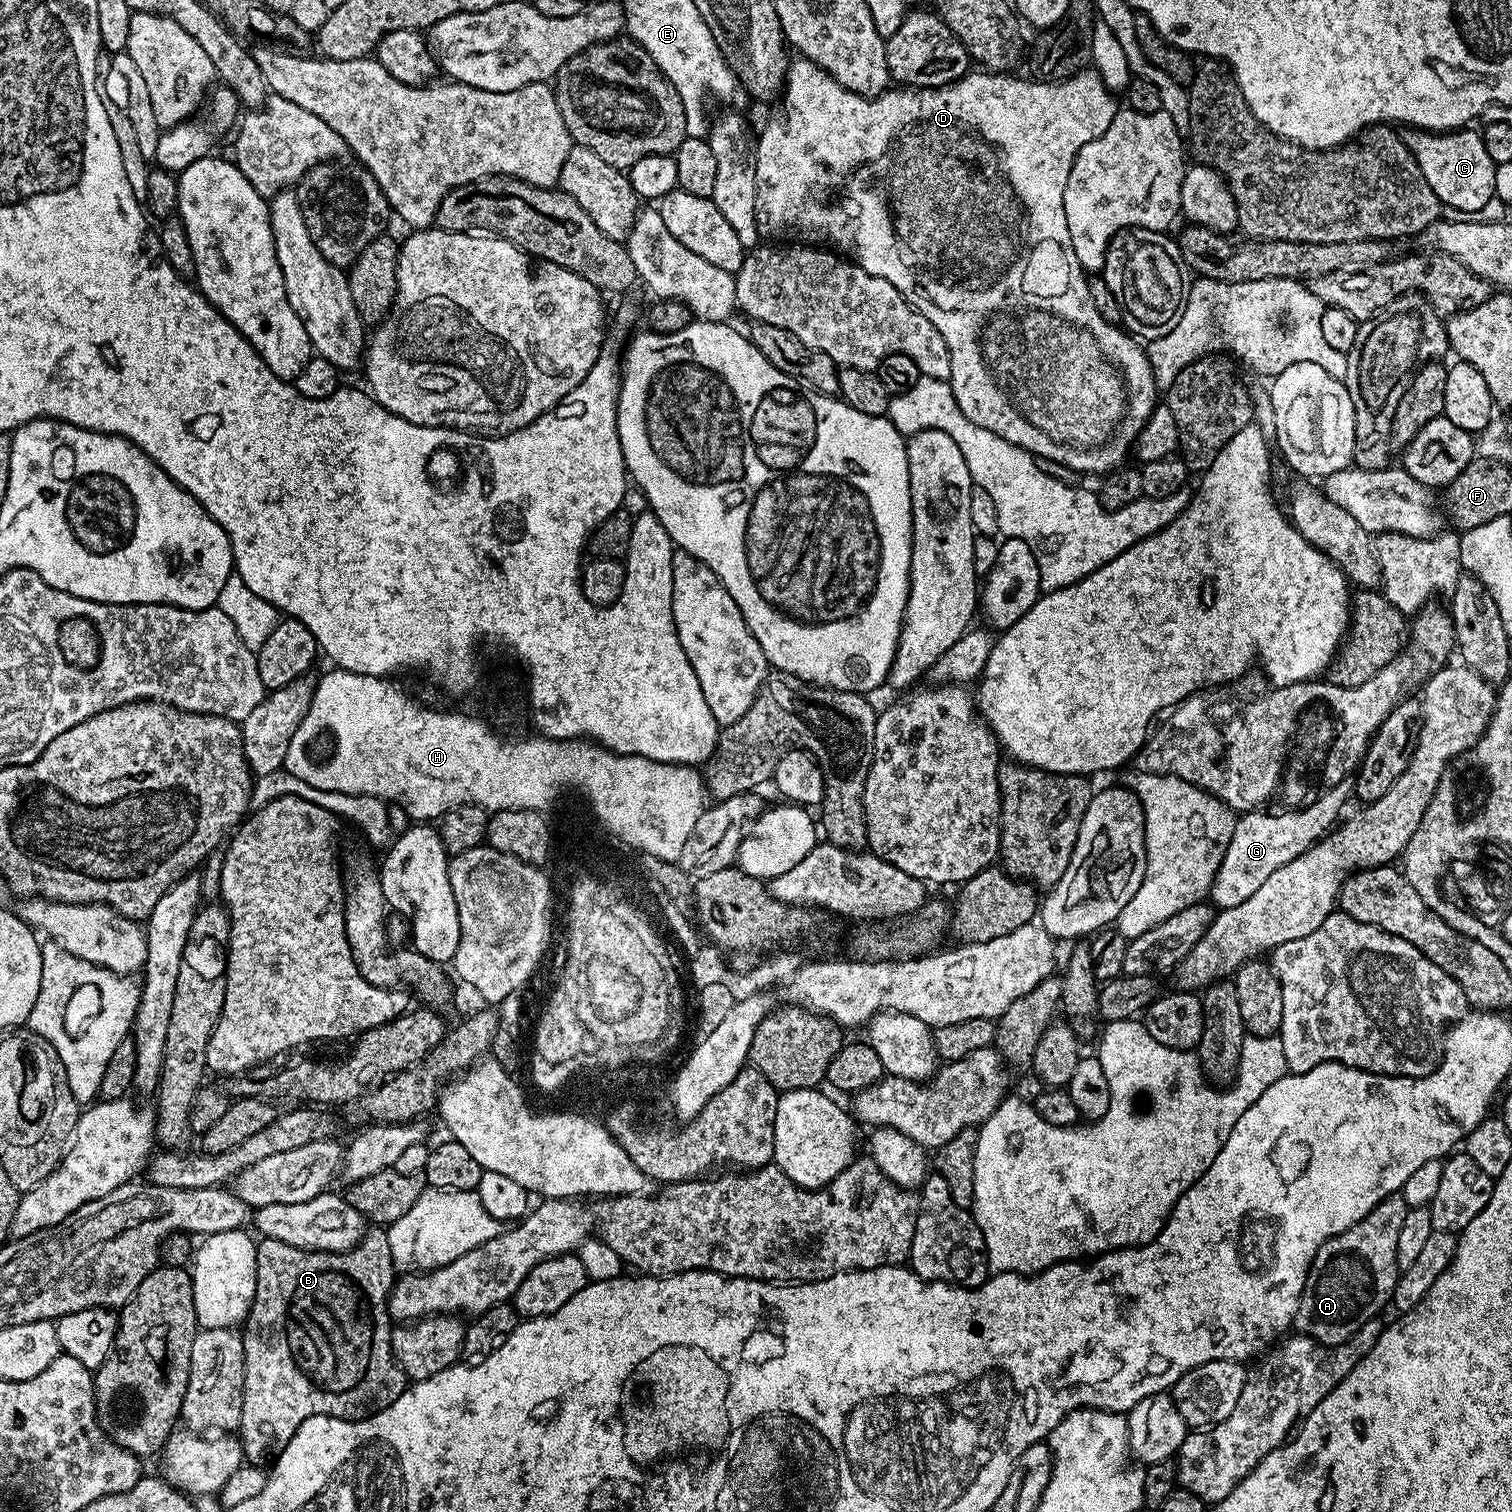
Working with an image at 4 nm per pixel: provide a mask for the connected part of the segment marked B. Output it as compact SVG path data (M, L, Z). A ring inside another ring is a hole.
M372 1226L348 1252L308 1251L298 1246L286 1245L282 1241L261 1239L257 1250L257 1288L254 1290L252 1306L248 1317L242 1324L244 1338L244 1401L242 1418L238 1429L238 1439L244 1448L247 1463L263 1465L264 1460L271 1461L280 1455L280 1451L294 1438L298 1426L311 1416L333 1416L343 1420L365 1420L373 1412L380 1412L390 1406L404 1393L406 1377L392 1356L392 1330L394 1321L388 1315L388 1295L398 1276L398 1269L390 1254L390 1238L380 1226Z

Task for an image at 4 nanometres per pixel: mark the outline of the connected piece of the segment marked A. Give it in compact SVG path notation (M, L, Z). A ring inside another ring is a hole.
M1403 1195L1387 1196L1366 1218L1350 1230L1330 1238L1312 1259L1306 1286L1296 1307L1294 1328L1299 1335L1309 1336L1320 1344L1342 1344L1368 1320L1381 1315L1384 1304L1392 1299L1398 1269L1398 1234L1409 1207Z

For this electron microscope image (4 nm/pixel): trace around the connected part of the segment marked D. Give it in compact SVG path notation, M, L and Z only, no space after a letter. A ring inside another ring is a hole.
M796 58L789 63L786 79L782 85L782 101L784 100L784 117L781 120L772 120L755 141L756 149L756 229L761 238L768 242L795 242L800 246L827 246L840 254L847 254L855 263L859 264L862 270L874 274L878 278L886 278L894 290L898 290L906 298L906 302L916 308L933 326L942 334L946 346L950 350L950 381L952 393L958 402L958 410L974 422L974 426L982 426L982 430L990 430L1006 442L1017 444L1019 448L1025 448L1037 458L1053 460L1062 466L1072 468L1076 472L1085 474L1107 474L1123 465L1124 460L1133 451L1134 445L1139 441L1140 431L1144 429L1145 422L1150 418L1152 409L1158 403L1158 389L1154 382L1152 367L1148 361L1148 354L1145 345L1137 337L1129 334L1123 327L1106 322L1098 310L1095 309L1094 302L1091 301L1088 280L1081 264L1074 262L1072 254L1072 243L1070 242L1070 226L1066 226L1066 210L1064 209L1064 195L1066 194L1066 182L1070 178L1070 170L1074 166L1074 158L1086 142L1094 142L1102 134L1106 134L1106 126L1114 122L1118 111L1116 105L1117 97L1102 82L1102 78L1094 70L1081 70L1075 76L1069 76L1067 80L1054 80L1051 82L1041 82L1039 79L1019 80L1016 74L997 74L989 70L969 71L967 75L952 84L944 84L939 88L921 88L919 90L911 86L896 86L891 90L885 90L879 96L860 96L856 92L846 90L836 79L826 70L822 70L814 62L803 58Z

